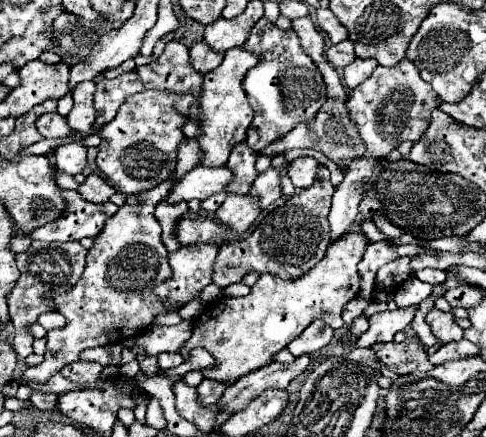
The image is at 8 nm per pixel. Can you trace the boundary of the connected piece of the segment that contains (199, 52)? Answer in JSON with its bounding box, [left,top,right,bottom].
[190,41,222,73]

